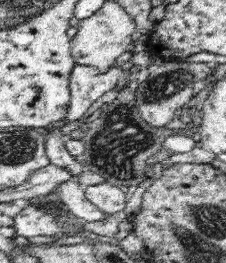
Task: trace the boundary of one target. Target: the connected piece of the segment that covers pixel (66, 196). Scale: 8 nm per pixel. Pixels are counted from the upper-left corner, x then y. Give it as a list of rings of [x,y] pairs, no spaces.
[[[75,179],[63,181],[61,185],[57,185],[55,191],[64,203],[65,209],[85,222],[103,221],[110,217],[109,214],[99,211],[97,206],[87,199],[84,187],[79,185]]]

